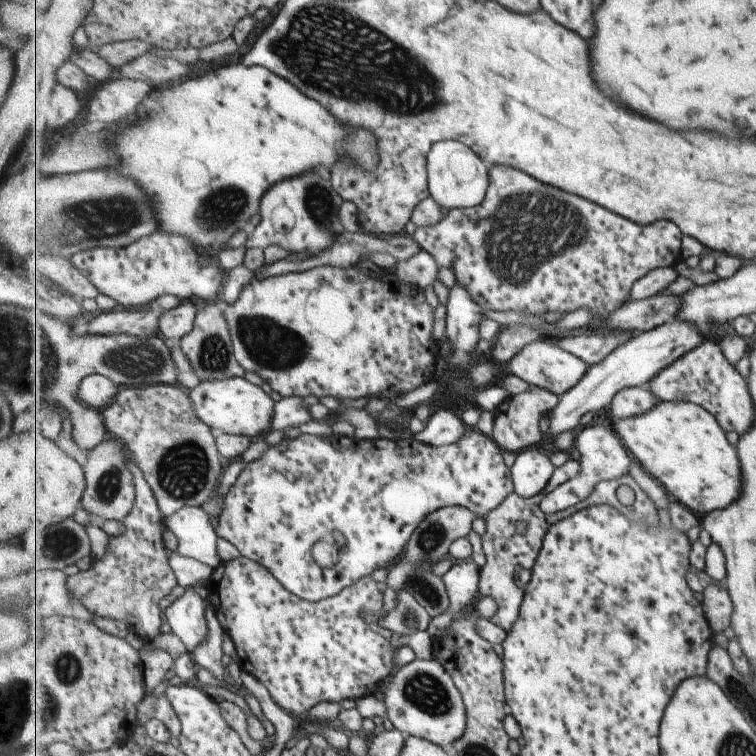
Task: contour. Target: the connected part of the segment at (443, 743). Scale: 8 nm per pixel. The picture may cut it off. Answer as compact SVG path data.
M416 659L404 665L387 687L383 702L386 717L395 729L432 741L442 748L452 746L468 730L464 698L448 670L436 659Z

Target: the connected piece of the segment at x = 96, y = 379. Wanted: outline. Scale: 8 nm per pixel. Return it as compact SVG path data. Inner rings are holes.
M96 373L84 378L77 394L82 404L103 412L114 402L120 390L121 386Z

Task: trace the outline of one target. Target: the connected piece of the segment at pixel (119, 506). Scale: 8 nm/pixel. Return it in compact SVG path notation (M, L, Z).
M108 437L102 444L88 453L87 464L84 466L87 488L84 493L82 511L90 516L98 516L105 520L123 522L132 512L136 502L136 486L128 462L133 461L128 446L123 441Z

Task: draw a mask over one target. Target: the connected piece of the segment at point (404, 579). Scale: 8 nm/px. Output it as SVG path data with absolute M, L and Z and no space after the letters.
M460 505L449 506L430 515L420 528L417 528L412 540L401 554L401 558L387 571L388 578L385 587L397 591L408 591L427 610L431 618L447 612L449 610L447 588L445 588L442 576L434 571L434 567L435 564L449 557L453 542L471 534L476 518L477 514Z

